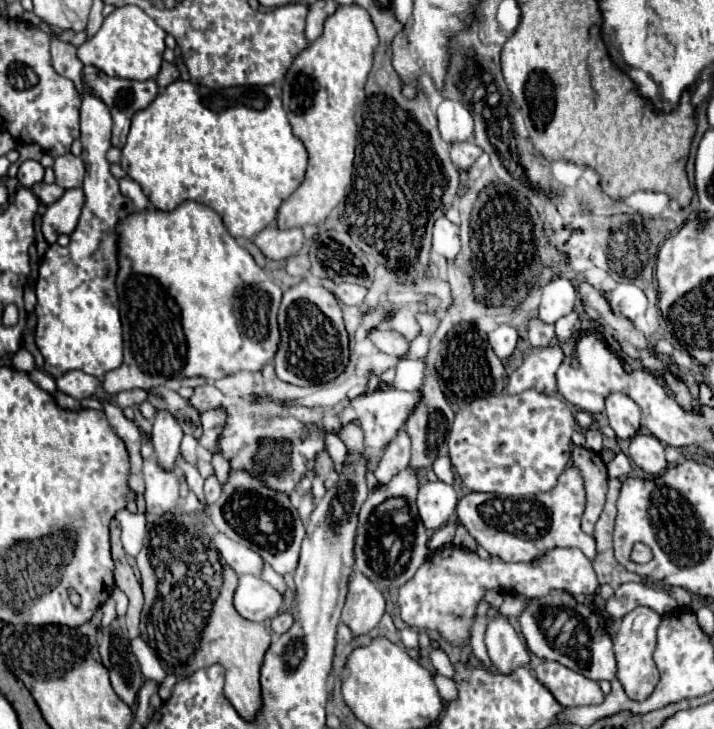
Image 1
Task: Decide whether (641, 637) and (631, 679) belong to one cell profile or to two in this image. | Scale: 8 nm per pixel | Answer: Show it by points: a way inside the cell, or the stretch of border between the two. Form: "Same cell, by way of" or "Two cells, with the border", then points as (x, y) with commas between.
Same cell, by way of (636, 658)

